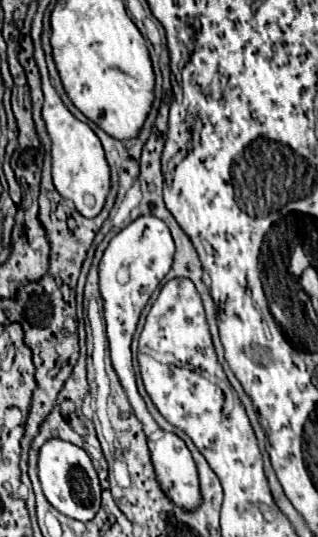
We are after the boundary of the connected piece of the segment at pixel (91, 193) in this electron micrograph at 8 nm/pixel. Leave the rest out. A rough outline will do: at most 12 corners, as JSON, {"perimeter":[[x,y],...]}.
{"perimeter":[[35,44],[53,184],[95,218],[111,188],[103,146],[51,86]]}

